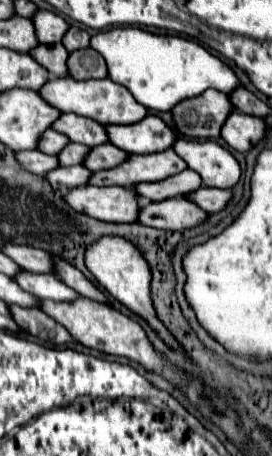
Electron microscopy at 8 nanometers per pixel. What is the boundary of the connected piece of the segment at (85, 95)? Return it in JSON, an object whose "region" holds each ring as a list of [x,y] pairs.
{"region":[[[70,76],[62,80],[54,78],[50,80],[50,84],[46,84],[46,88],[42,88],[42,96],[46,96],[46,100],[50,100],[50,104],[54,104],[56,108],[62,108],[62,112],[90,116],[100,124],[134,124],[148,114],[148,110],[142,104],[138,104],[124,86],[112,82],[110,78],[86,80],[86,82],[78,82]]]}

